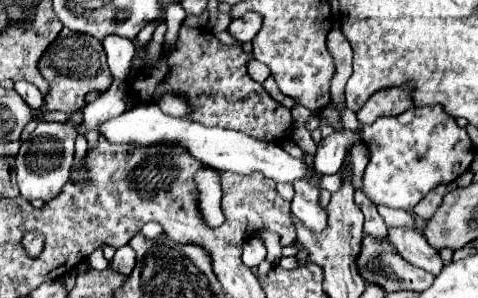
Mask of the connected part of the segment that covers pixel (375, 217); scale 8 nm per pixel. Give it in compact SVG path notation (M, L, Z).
M356 192L356 204L358 208L362 210L364 214L364 232L370 234L370 236L378 236L378 238L386 238L386 224L382 220L382 216L378 214L376 206L362 194L362 192Z

